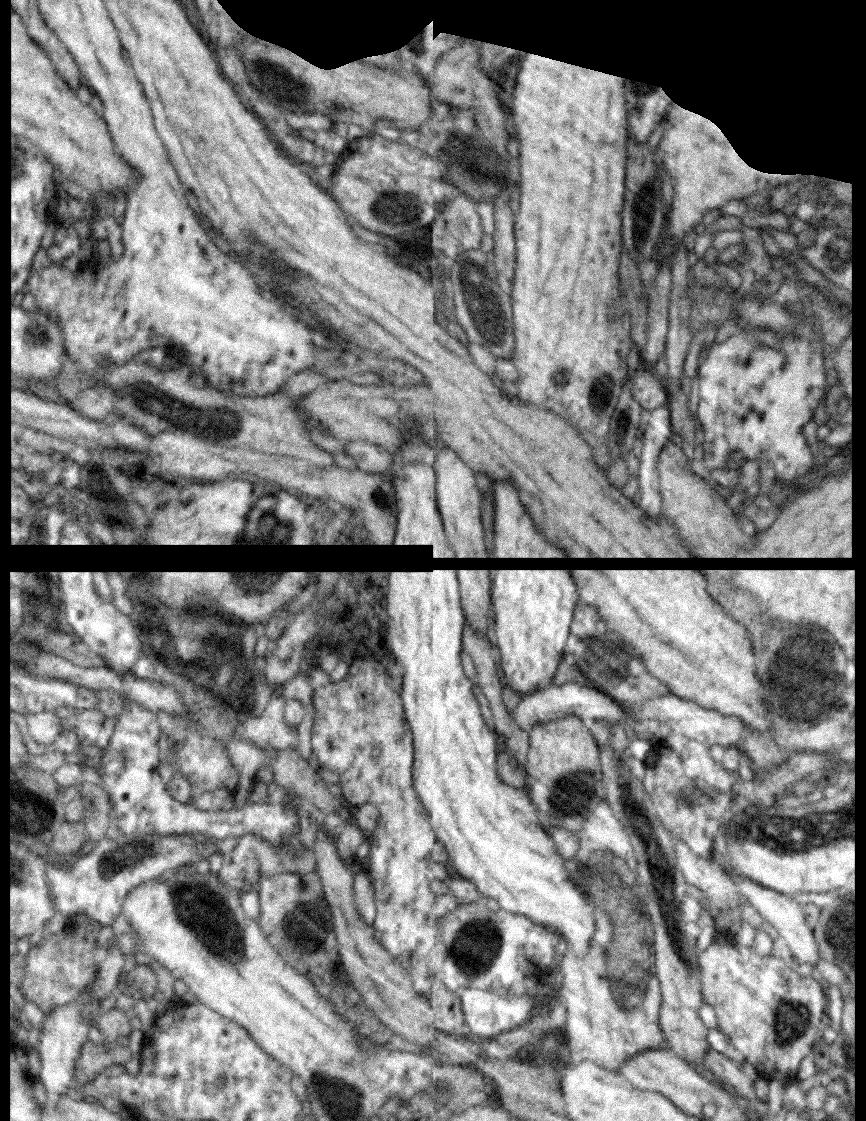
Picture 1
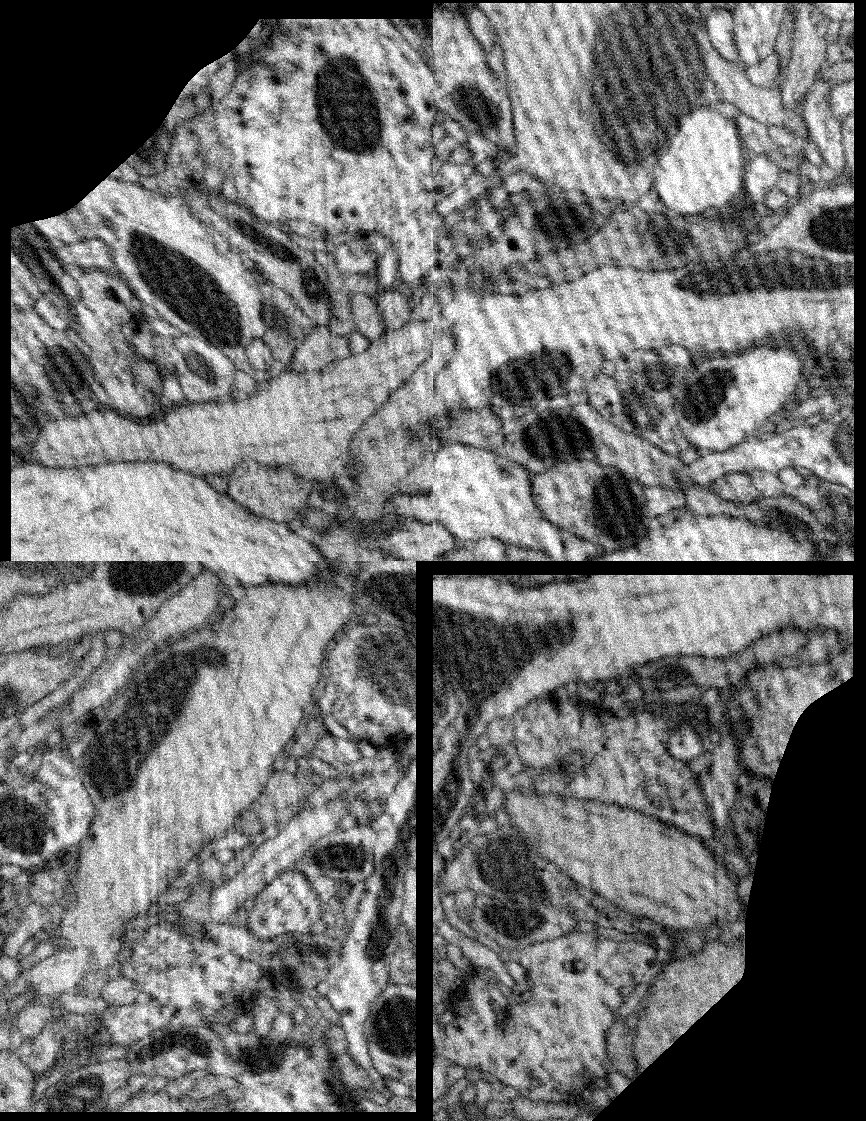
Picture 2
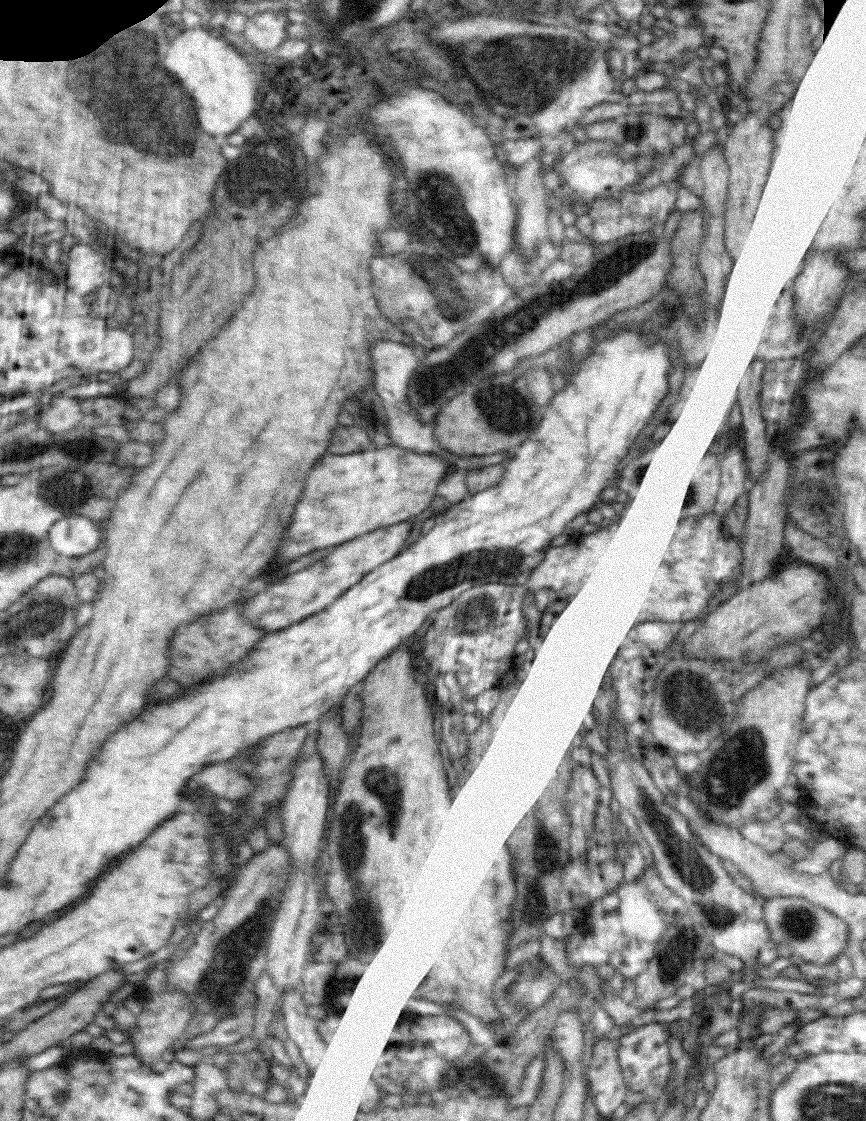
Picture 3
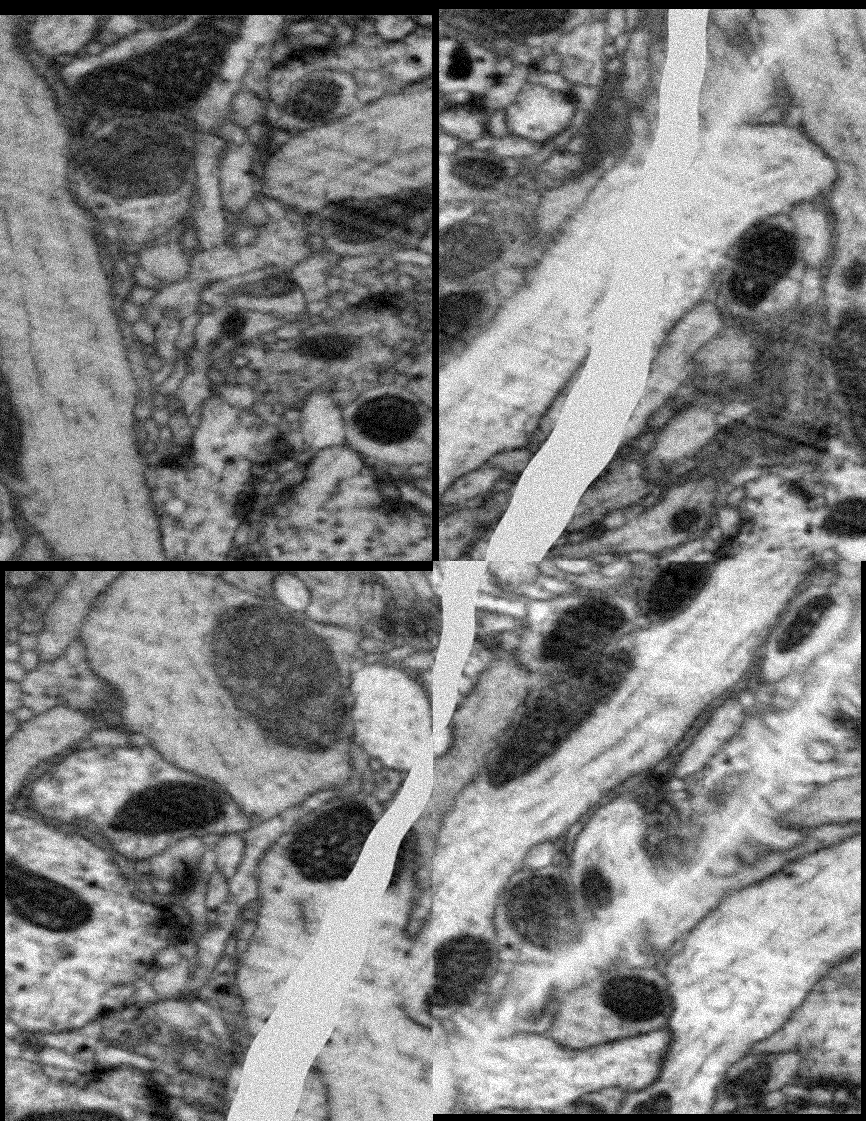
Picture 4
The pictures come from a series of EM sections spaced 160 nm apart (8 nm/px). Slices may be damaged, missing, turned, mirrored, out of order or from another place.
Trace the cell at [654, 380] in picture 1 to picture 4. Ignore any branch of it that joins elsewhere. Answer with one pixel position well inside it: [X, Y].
[171, 982]

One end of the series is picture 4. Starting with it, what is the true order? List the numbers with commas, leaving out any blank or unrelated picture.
4, 2, 3, 1

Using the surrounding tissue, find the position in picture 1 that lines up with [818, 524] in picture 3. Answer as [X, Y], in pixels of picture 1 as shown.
[431, 1097]

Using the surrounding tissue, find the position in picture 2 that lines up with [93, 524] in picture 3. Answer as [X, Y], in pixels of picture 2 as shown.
[280, 364]

